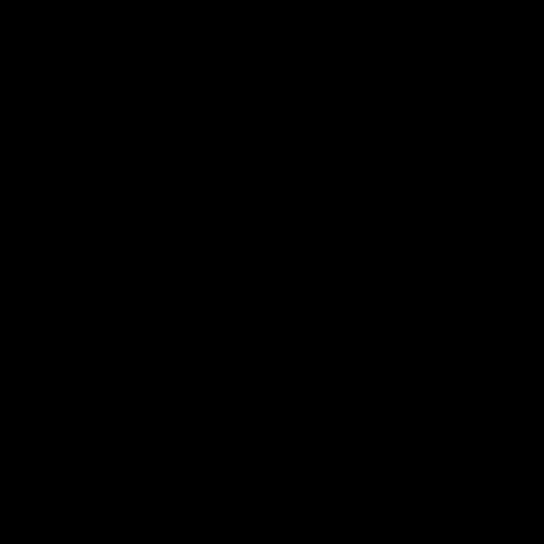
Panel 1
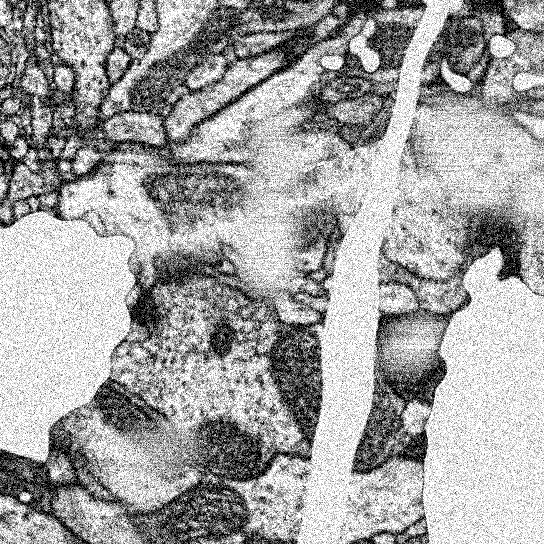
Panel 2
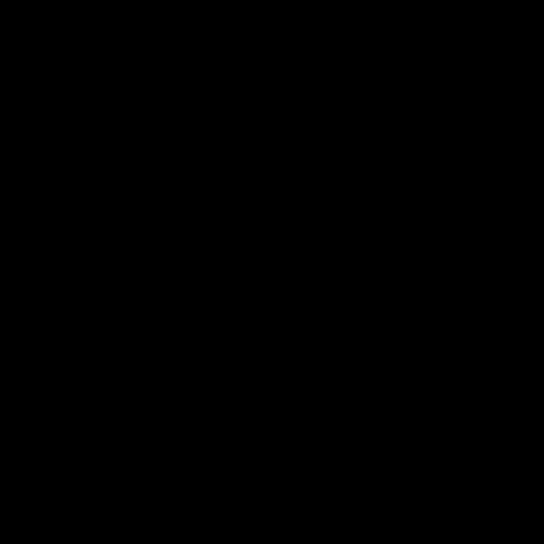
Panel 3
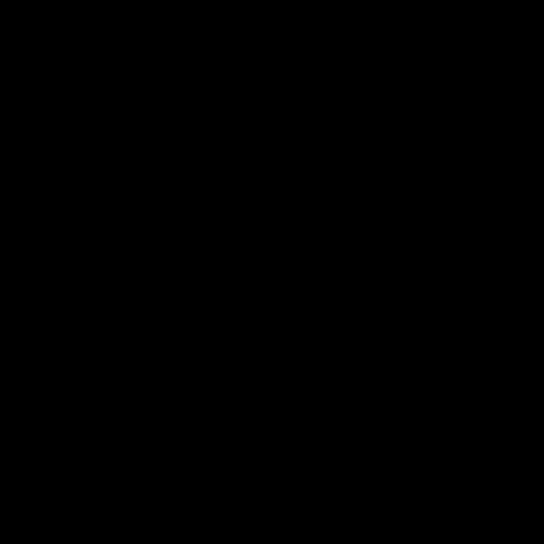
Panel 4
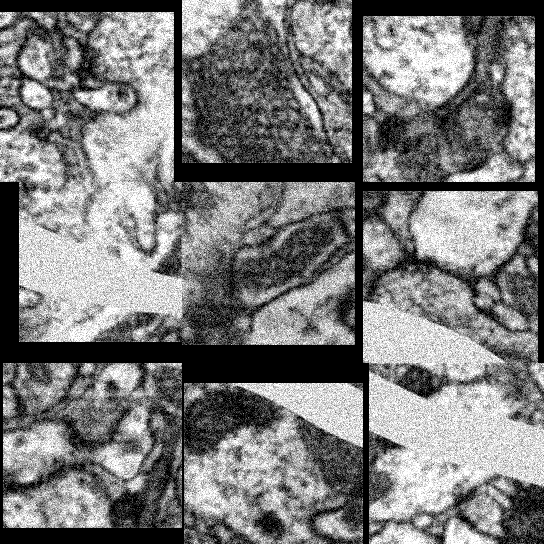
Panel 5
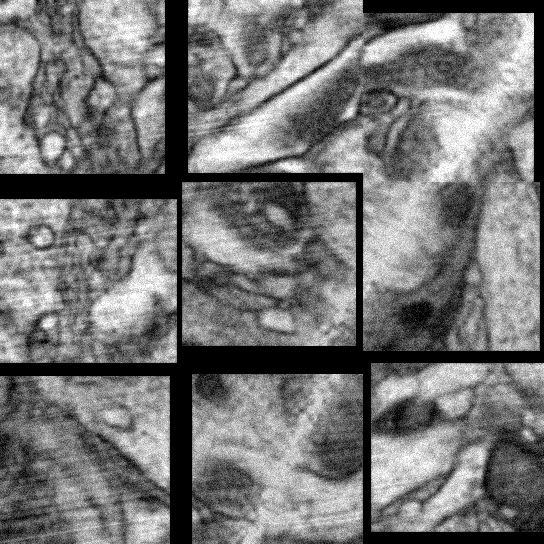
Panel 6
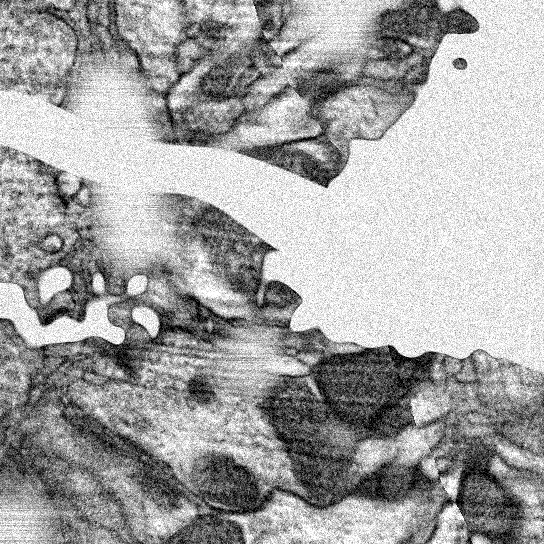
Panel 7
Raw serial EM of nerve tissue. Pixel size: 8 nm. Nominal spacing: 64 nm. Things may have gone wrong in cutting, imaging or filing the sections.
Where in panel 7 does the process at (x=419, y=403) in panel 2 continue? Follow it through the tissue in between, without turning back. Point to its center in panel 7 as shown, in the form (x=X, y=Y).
(x=373, y=453)

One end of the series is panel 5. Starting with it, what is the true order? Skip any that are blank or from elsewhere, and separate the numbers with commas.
5, 6, 7, 2

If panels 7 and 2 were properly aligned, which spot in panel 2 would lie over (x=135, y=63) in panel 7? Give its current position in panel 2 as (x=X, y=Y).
(x=70, y=75)

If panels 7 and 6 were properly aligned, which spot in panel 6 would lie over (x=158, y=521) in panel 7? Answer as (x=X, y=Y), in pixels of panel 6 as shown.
(x=137, y=526)

